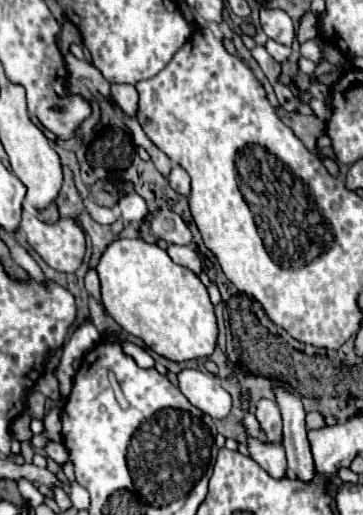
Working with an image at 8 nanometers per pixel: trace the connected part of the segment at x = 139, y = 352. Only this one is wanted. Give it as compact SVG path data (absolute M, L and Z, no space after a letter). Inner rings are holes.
M124 340L124 342L120 342L120 344L122 344L122 350L124 350L128 356L132 356L140 368L152 368L152 366L154 366L152 356L150 356L144 348L140 348L140 346L136 346L136 344L130 344L128 340Z

